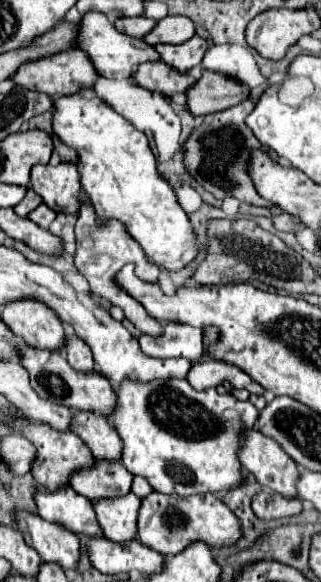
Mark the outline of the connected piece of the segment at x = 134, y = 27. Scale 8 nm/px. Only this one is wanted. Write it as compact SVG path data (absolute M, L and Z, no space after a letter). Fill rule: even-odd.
M138 16L138 18L118 18L114 22L114 26L120 32L124 32L128 36L134 36L134 38L142 38L144 34L148 34L154 28L154 24L156 24L156 20L150 20L146 16Z

